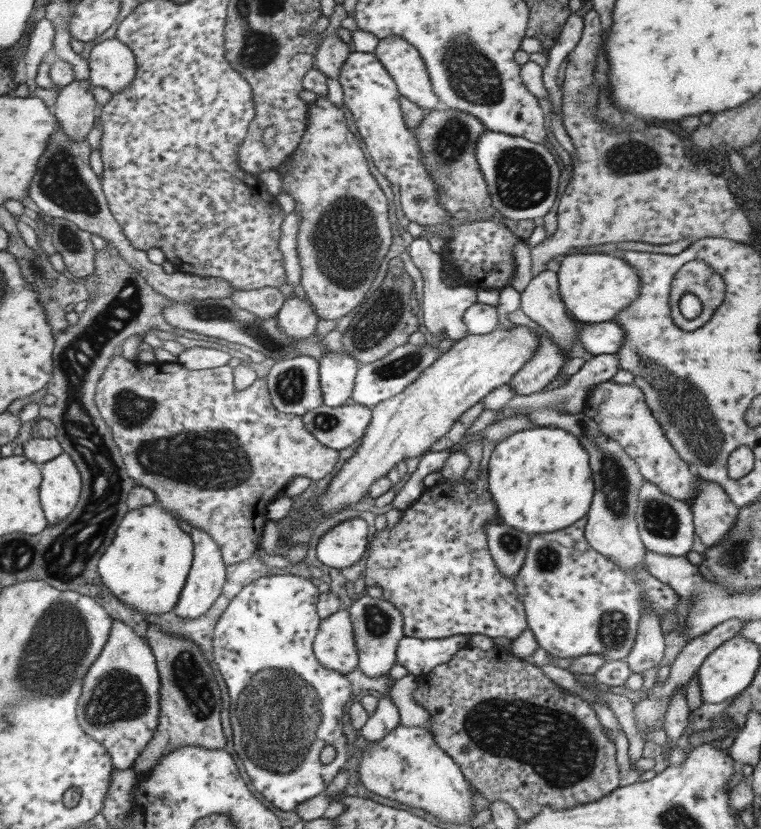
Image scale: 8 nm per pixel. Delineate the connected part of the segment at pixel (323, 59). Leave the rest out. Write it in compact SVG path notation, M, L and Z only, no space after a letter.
M327 36L316 54L317 68L328 78L338 80L351 54L351 46L345 44L339 36Z

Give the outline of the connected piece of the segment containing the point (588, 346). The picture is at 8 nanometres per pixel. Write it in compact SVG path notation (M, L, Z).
M612 320L588 323L577 334L581 346L592 356L615 353L623 337L622 328Z

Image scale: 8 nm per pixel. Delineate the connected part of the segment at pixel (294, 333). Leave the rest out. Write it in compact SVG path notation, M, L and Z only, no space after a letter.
M291 295L277 315L280 328L295 340L309 338L319 324L317 311L308 297L303 300Z

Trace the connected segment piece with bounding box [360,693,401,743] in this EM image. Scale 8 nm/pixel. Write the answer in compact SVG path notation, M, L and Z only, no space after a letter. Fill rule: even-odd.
M389 693L378 699L378 705L361 729L360 733L367 742L377 742L383 740L391 731L394 731L401 724L399 718L399 707L393 702Z

